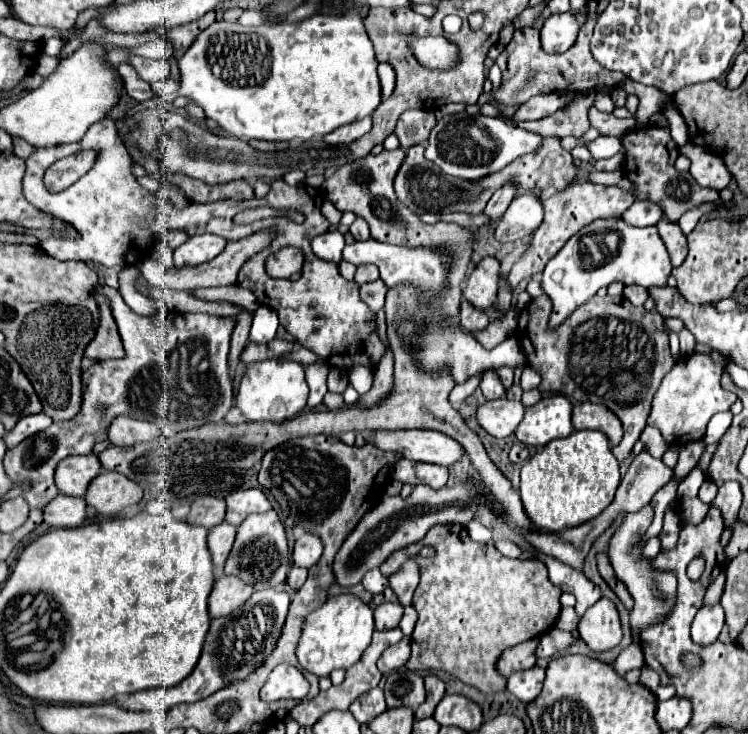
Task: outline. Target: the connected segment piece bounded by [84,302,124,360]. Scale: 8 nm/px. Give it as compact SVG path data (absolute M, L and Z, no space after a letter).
M108 302L100 304L100 326L98 326L96 336L88 344L84 354L94 360L108 360L108 358L122 358L124 356L120 334L118 334L118 328L112 318L112 310L110 310Z

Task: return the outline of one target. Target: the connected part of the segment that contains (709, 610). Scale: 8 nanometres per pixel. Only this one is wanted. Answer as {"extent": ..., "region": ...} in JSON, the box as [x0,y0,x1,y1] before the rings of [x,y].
{"extent":[692,604,724,646],"region":[[[720,604],[702,606],[692,622],[692,640],[700,646],[708,646],[716,642],[720,630],[724,626],[724,610]]]}

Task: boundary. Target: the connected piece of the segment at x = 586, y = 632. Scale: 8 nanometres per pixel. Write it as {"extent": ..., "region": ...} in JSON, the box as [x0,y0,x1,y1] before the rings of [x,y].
{"extent":[578,598,622,652],"region":[[[600,598],[592,608],[588,608],[580,618],[578,634],[594,652],[606,652],[618,646],[622,640],[622,626],[614,602]]]}

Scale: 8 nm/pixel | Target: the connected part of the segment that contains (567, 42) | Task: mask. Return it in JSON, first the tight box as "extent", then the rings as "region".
{"extent":[542,14,578,52],"region":[[[550,14],[542,26],[542,48],[546,52],[566,52],[576,42],[578,30],[576,14]]]}

